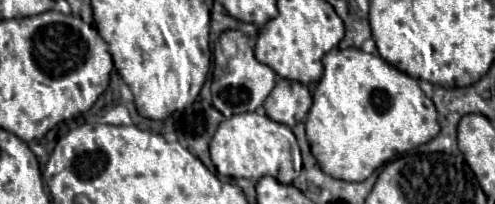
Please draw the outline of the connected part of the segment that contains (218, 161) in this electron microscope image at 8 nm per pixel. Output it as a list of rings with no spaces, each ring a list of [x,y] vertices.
[[[261,108],[258,112],[236,114],[234,118],[224,120],[210,142],[212,162],[222,176],[248,180],[274,176],[282,184],[292,184],[292,180],[302,170],[302,156],[297,139],[288,126],[270,120],[263,113]]]

